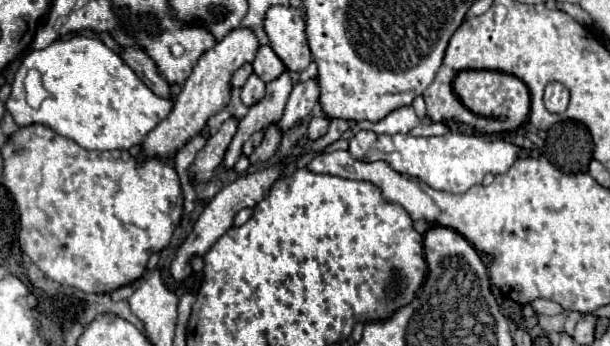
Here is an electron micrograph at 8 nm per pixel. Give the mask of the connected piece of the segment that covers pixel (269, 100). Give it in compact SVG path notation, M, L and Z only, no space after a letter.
M288 70L282 76L278 76L276 80L266 84L266 96L258 104L250 106L248 114L238 122L238 130L236 130L232 142L226 150L226 156L224 156L226 168L232 168L236 164L236 160L242 154L242 144L254 132L264 130L266 126L270 126L272 122L278 122L282 118L290 92L292 92L292 80L290 80Z

